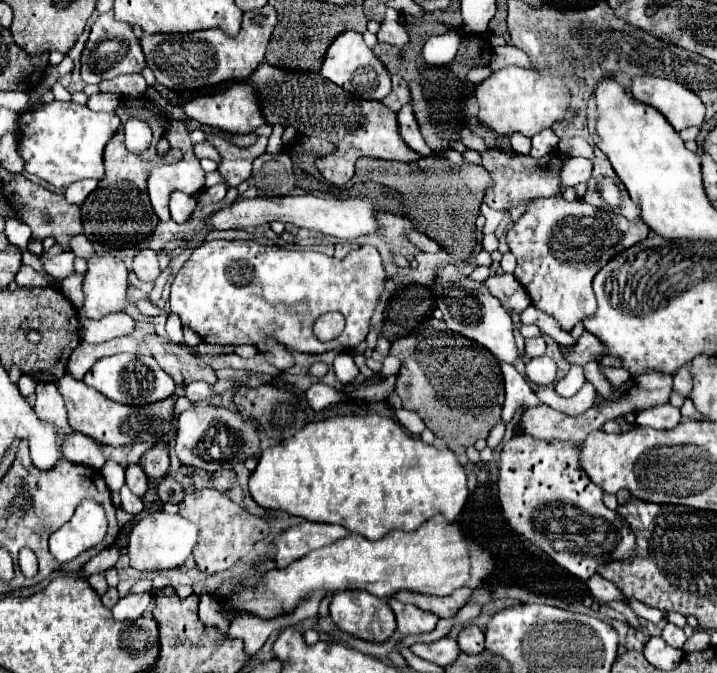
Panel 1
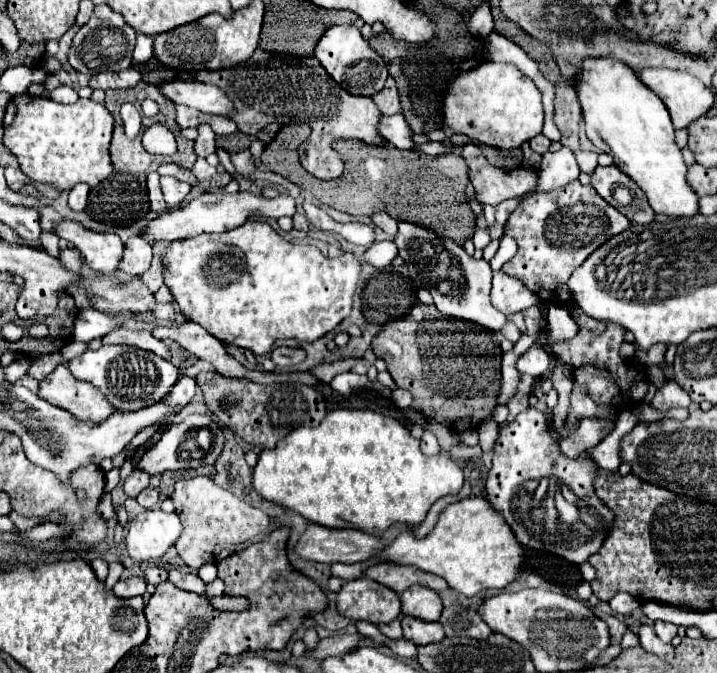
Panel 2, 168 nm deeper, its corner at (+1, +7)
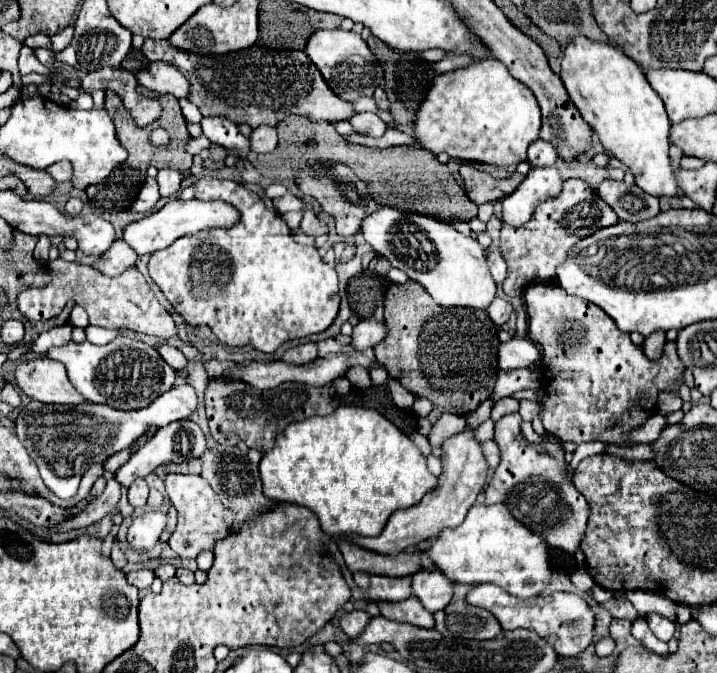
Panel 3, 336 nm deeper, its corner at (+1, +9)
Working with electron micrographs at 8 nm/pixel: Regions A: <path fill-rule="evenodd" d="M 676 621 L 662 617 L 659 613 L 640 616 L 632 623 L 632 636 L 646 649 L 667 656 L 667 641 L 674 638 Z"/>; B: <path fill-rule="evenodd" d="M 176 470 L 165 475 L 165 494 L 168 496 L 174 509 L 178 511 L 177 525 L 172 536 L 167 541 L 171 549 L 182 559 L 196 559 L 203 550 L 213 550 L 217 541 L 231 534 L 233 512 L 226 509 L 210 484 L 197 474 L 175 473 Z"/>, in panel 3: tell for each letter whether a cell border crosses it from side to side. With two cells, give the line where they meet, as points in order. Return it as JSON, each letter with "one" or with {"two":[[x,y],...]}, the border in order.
{"A":{"two":[[645,616],[649,628],[666,642]]},"B":"one"}

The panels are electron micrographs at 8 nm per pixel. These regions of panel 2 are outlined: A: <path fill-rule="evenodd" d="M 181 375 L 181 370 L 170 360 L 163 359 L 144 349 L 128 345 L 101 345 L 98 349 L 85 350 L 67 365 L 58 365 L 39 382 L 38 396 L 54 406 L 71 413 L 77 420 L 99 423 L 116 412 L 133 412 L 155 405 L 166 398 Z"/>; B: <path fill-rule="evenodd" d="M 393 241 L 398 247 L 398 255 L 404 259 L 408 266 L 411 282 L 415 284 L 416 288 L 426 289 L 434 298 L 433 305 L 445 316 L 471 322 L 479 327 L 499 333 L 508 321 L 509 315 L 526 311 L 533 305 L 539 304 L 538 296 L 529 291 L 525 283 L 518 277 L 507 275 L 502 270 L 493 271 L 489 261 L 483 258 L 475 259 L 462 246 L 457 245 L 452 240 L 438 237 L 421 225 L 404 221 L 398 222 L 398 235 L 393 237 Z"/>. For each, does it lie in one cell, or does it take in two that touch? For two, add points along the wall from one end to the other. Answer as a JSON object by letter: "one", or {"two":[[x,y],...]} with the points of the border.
{"A":{"two":[[67,365],[75,376],[93,384],[119,411]]},"B":{"two":[[493,271],[490,281],[490,301],[507,316]]}}

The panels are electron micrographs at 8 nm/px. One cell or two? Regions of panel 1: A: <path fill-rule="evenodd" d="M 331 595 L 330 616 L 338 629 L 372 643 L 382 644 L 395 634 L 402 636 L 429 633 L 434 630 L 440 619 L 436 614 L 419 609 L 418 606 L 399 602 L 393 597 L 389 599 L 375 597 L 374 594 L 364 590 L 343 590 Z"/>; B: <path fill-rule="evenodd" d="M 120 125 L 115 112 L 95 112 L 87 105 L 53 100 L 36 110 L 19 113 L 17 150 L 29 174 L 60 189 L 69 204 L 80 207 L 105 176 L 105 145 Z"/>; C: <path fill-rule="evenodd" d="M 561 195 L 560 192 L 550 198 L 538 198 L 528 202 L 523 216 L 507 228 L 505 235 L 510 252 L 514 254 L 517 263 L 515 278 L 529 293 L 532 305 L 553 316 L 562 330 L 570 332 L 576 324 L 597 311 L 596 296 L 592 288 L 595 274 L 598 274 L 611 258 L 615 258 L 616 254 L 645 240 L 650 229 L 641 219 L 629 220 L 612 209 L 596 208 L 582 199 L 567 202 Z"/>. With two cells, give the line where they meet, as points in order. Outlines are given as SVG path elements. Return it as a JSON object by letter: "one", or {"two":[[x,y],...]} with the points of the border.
{"A":{"two":[[387,599],[386,602],[394,613],[396,633]]},"B":{"two":[[97,181],[93,178],[79,179],[61,190]]},"C":"one"}

